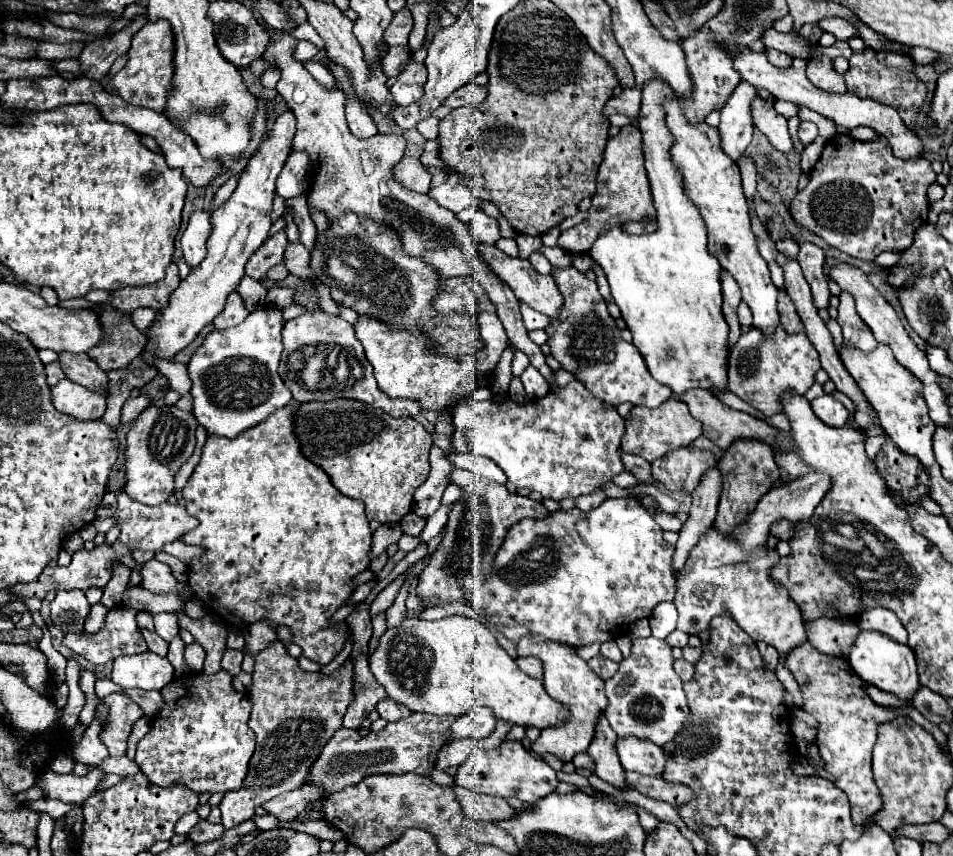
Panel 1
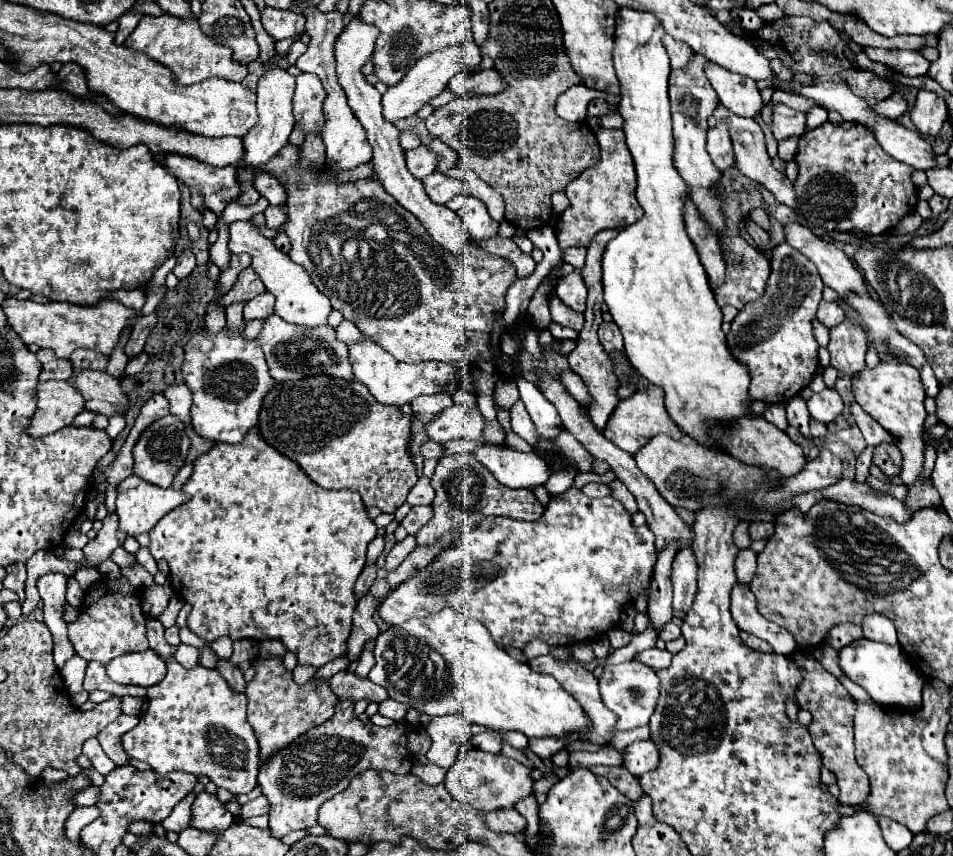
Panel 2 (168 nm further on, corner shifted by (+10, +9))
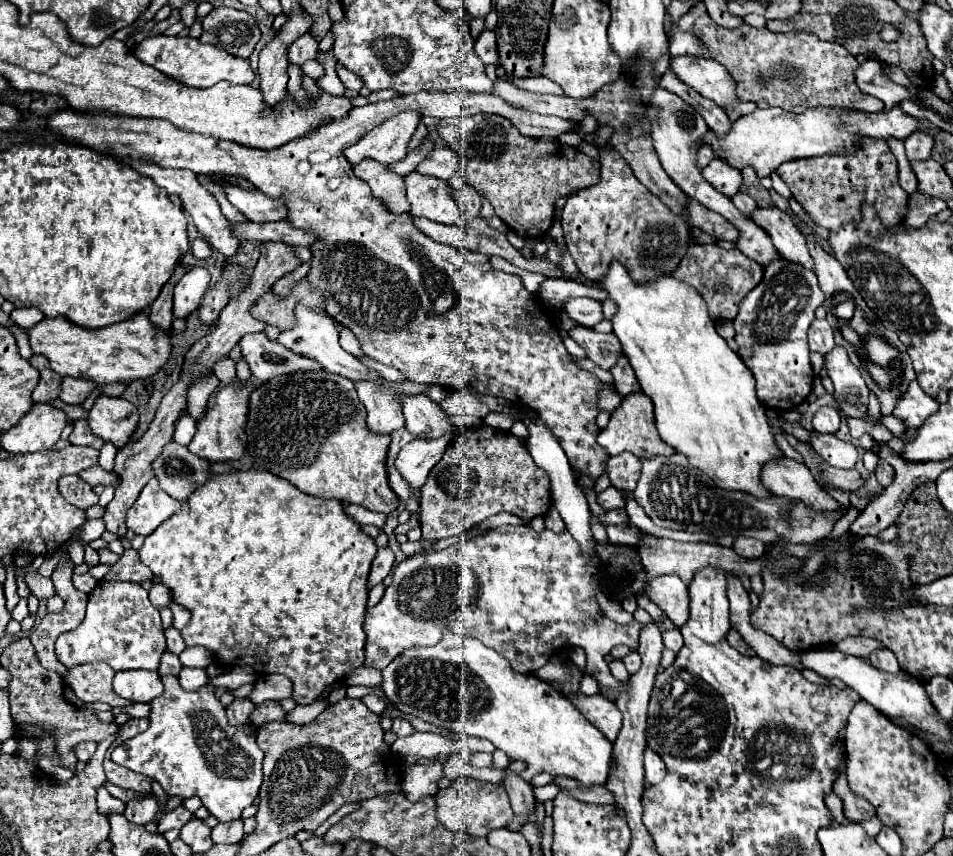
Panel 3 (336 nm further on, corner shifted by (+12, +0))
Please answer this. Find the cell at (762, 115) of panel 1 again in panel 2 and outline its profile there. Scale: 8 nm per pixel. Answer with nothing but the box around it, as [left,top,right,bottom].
[706,65,762,117]

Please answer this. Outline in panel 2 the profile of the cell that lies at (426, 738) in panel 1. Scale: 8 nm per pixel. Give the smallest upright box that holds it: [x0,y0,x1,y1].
[258,701,414,837]

